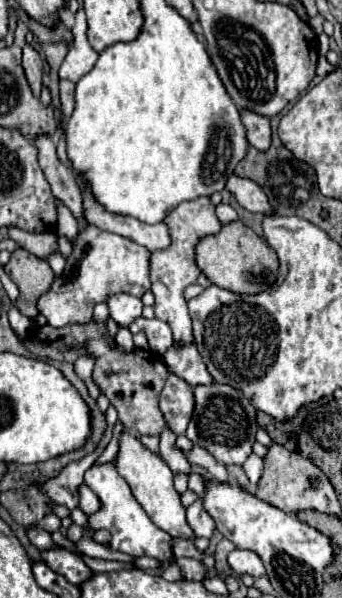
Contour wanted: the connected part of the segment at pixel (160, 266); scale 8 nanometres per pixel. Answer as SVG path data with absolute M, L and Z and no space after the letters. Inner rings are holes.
M195 198L189 202L181 202L165 220L171 234L171 244L163 250L151 252L151 292L155 294L155 316L165 320L171 330L175 342L193 342L191 334L191 316L187 312L187 302L183 298L183 290L189 284L195 284L201 270L195 264L195 246L201 236L219 232L221 222L215 216L215 206L209 198Z

